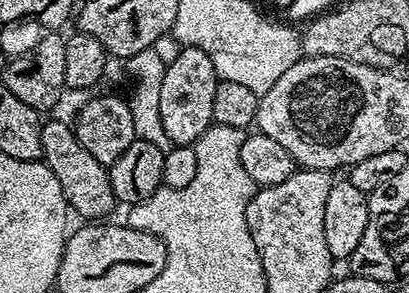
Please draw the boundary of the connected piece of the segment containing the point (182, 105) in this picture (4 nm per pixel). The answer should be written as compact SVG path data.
M201 49L180 50L174 61L165 66L163 83L159 87L159 119L167 139L173 145L193 145L214 124L215 87L218 75L211 59Z

